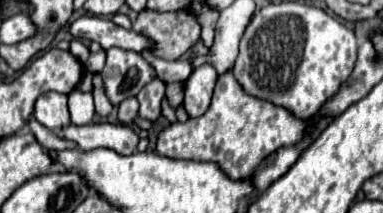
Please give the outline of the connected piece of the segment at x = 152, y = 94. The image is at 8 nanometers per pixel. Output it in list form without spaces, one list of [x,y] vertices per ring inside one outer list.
[[[155,78],[147,86],[143,86],[143,90],[137,94],[137,100],[141,104],[139,116],[147,118],[147,120],[155,120],[161,114],[161,100],[163,100],[163,96],[165,96],[163,80]]]

